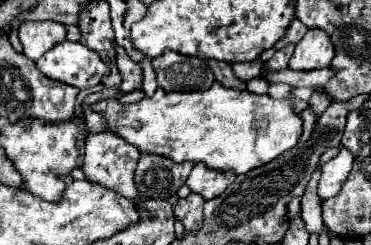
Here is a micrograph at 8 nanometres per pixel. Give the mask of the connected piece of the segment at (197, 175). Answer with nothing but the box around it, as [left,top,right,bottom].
[186,164,236,200]

